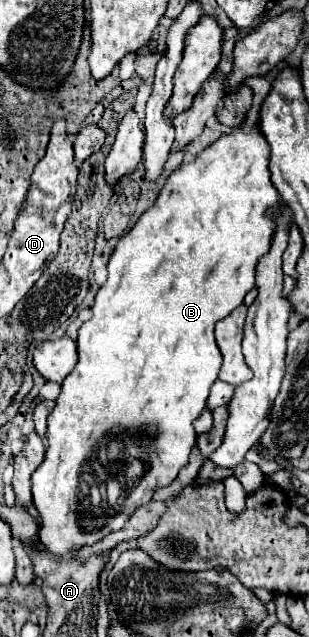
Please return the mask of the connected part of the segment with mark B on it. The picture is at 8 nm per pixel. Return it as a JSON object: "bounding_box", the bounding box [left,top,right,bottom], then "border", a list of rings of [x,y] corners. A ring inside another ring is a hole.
{"bounding_box":[31,120,281,558],"border":[[[243,120],[241,126],[231,128],[229,134],[223,134],[199,152],[191,164],[175,168],[155,204],[145,210],[137,224],[117,242],[107,264],[107,282],[99,288],[91,306],[93,318],[79,328],[79,362],[63,380],[57,406],[47,420],[45,460],[31,476],[33,502],[41,514],[39,538],[45,548],[59,558],[69,558],[83,544],[95,544],[109,532],[123,528],[129,516],[139,506],[147,504],[159,488],[171,484],[187,464],[189,452],[197,442],[193,422],[201,416],[209,388],[217,380],[221,368],[221,352],[215,342],[213,326],[243,304],[245,294],[255,288],[257,262],[269,252],[277,230],[275,214],[269,216],[267,210],[279,212],[281,198],[271,186],[267,164],[269,144],[261,134],[259,124],[255,122],[247,132]],[[141,428],[153,428],[155,434],[169,434],[169,444],[163,442],[163,446],[151,452],[147,458],[149,470],[131,490],[129,498],[123,500],[125,506],[119,506],[117,510],[115,502],[115,506],[109,508],[109,520],[97,520],[105,518],[107,512],[103,508],[79,504],[81,454],[85,454],[85,446],[93,446],[85,440],[97,440],[97,436],[103,436],[105,432]]]}

